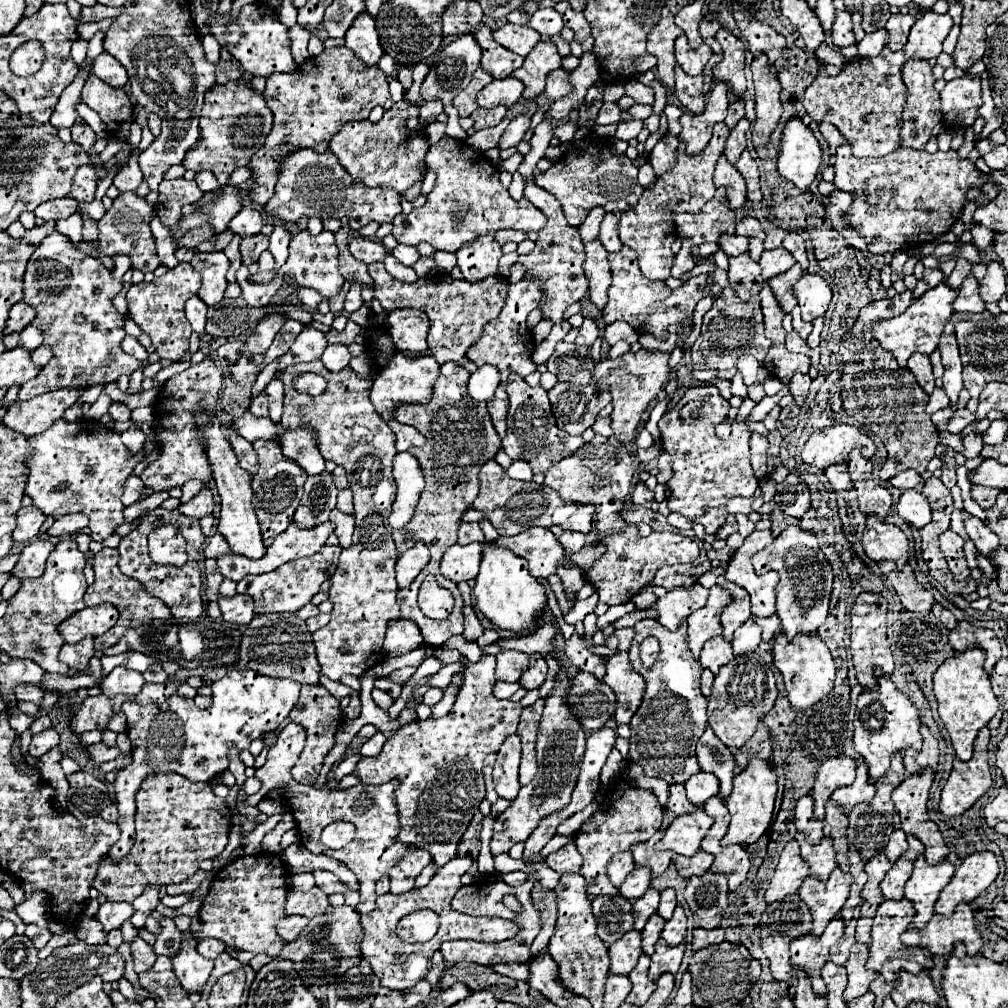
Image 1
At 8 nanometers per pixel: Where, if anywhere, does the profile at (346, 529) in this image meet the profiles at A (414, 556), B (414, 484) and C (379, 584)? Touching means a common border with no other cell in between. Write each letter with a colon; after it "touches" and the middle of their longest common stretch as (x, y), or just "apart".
A: apart
B: apart
C: touches (352, 533)

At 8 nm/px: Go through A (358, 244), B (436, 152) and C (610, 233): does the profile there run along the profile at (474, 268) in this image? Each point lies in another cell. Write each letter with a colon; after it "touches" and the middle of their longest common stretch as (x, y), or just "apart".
A: apart
B: touches (472, 241)
C: apart

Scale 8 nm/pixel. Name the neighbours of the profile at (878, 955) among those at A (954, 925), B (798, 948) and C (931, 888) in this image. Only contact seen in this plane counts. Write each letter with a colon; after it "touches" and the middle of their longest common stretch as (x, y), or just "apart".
A: touches (911, 946)
B: apart
C: touches (912, 908)

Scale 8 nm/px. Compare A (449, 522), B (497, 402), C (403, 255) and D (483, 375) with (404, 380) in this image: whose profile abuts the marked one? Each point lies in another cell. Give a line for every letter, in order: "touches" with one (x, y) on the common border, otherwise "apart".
A: touches (417, 402)
B: apart
C: apart
D: apart

